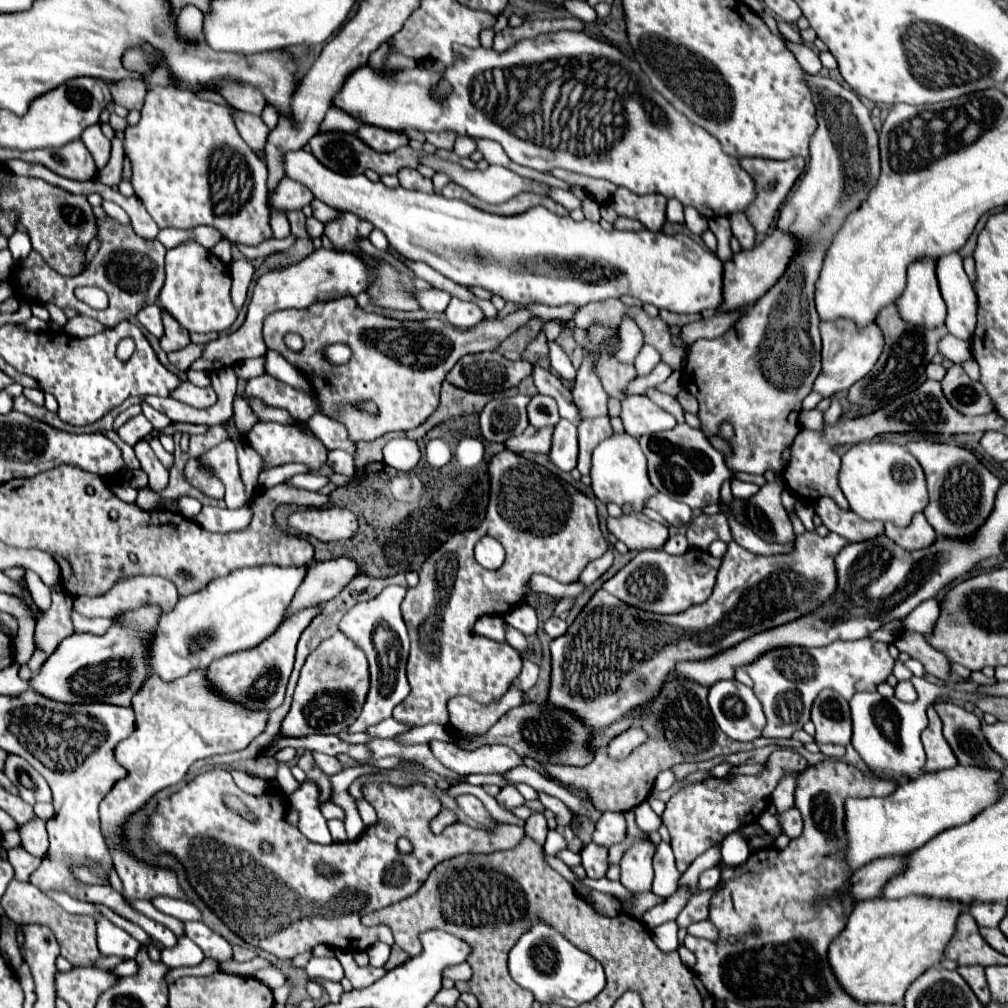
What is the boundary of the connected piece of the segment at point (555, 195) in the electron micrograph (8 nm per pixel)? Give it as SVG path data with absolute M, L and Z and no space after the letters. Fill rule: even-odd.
M554 188L554 190L550 190L550 198L552 200L556 200L556 202L560 202L560 204L568 204L566 208L568 210L572 210L572 208L580 208L582 206L582 202L580 200L576 200L576 196L574 194L570 194L568 190L560 190L560 188Z

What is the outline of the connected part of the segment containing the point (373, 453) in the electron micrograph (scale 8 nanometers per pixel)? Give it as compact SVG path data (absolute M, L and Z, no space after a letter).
M388 432L388 434L384 434L384 436L380 436L378 440L374 440L374 442L358 442L356 444L357 455L354 458L354 462L358 463L358 480L362 478L362 470L364 470L364 466L366 466L366 462L382 462L382 446L388 442L388 440L392 440L392 438L396 438L396 432Z

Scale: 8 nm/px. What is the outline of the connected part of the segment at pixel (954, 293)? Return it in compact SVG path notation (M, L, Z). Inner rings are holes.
M958 252L946 254L936 262L936 278L942 298L948 306L946 328L952 336L968 340L976 326L976 292L962 268L962 256Z

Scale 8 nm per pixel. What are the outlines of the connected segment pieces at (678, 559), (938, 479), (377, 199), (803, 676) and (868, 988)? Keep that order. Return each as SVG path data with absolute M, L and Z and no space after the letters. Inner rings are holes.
M690 548L682 556L670 556L664 550L642 550L616 576L604 582L602 588L640 610L654 614L678 614L710 598L718 568L718 558L696 548Z
M912 440L906 444L906 448L916 456L920 462L926 480L928 480L928 492L930 502L924 510L924 516L932 524L938 536L970 536L974 534L980 524L988 518L994 506L996 490L1000 488L1000 480L974 456L974 452L954 446L954 444L942 444L942 442L930 442L930 440Z
M292 150L288 154L284 154L284 174L286 178L292 178L300 184L304 184L312 194L314 198L322 200L324 204L336 208L336 210L348 210L368 222L372 222L378 230L382 230L390 242L390 246L394 250L398 250L402 256L406 256L408 260L418 260L418 262L426 262L428 266L432 266L434 270L438 270L440 274L444 274L446 278L454 280L456 284L462 284L462 286L482 286L486 290L490 290L492 294L500 294L504 300L510 300L510 302L516 302L516 304L522 304L522 306L530 306L530 304L548 304L548 306L564 306L564 304L576 304L576 306L584 306L588 302L594 302L594 300L604 300L604 298L620 298L622 294L628 294L628 296L634 296L634 298L640 298L644 304L654 304L656 308L664 308L664 310L670 310L670 312L678 312L678 314L694 314L694 312L700 312L700 310L706 310L706 308L716 308L722 300L722 262L720 258L710 252L708 248L696 244L690 236L686 234L664 234L664 232L650 232L650 230L642 230L642 232L622 232L622 230L612 230L612 232L606 232L600 224L594 224L590 220L584 220L584 222L574 222L570 216L558 216L550 210L546 210L544 206L534 206L532 210L526 210L524 214L520 216L496 216L496 214L488 214L488 212L482 212L478 208L472 208L470 204L462 202L462 200L448 200L444 198L442 194L424 194L424 192L418 192L418 190L406 190L406 188L386 188L382 182L372 182L368 180L364 174L358 174L358 176L344 176L344 174L338 174L338 172L332 172L328 170L326 166L322 166L320 162L316 162L316 158L308 152L308 150ZM578 260L584 260L588 264L598 264L606 270L612 272L612 276L602 276L594 282L586 282L582 280L576 272L574 272L574 266Z
M862 638L862 640L852 640L852 642L832 642L828 646L812 648L812 650L808 650L804 646L782 646L780 650L768 650L768 654L764 654L764 658L756 658L756 662L752 662L752 666L746 666L748 676L754 680L754 694L762 702L764 714L768 720L762 736L790 738L792 732L800 730L810 720L810 708L812 708L812 702L816 700L816 694L820 694L820 690L832 688L840 696L850 700L860 690L874 692L878 688L878 684L886 682L886 678L892 674L892 668L894 668L894 660L888 654L888 644L876 642L872 638ZM790 658L794 662L788 666L786 660L790 660Z
M908 896L900 900L874 898L858 902L846 928L828 948L828 964L840 986L856 1002L896 1004L904 1000L908 986L930 966L942 960L942 952L954 934L962 904Z

